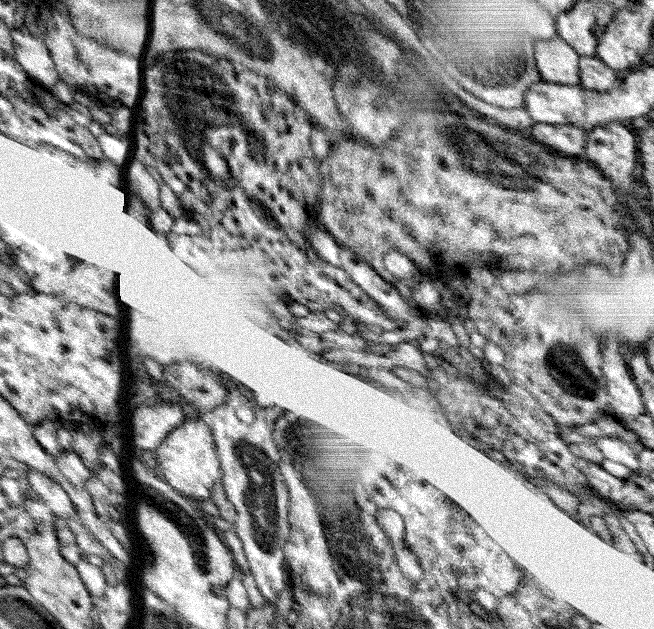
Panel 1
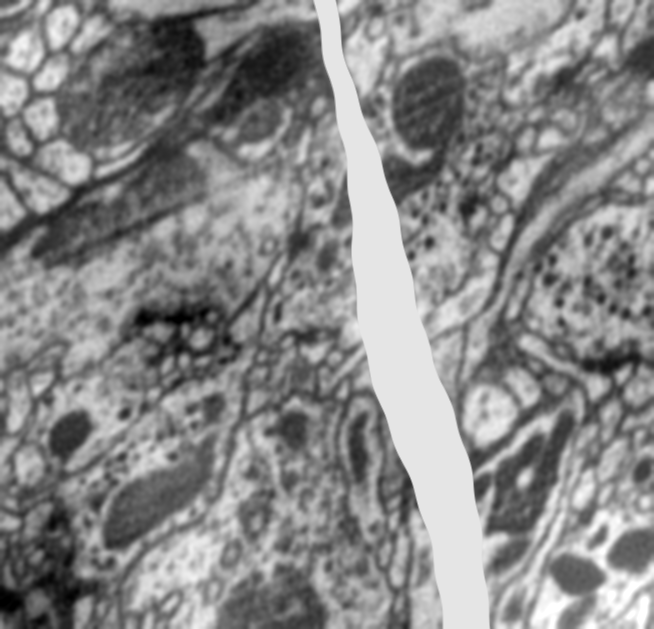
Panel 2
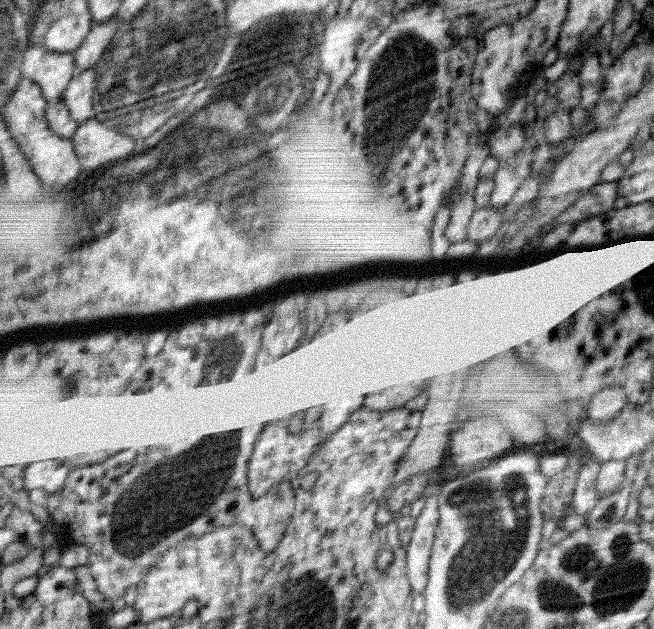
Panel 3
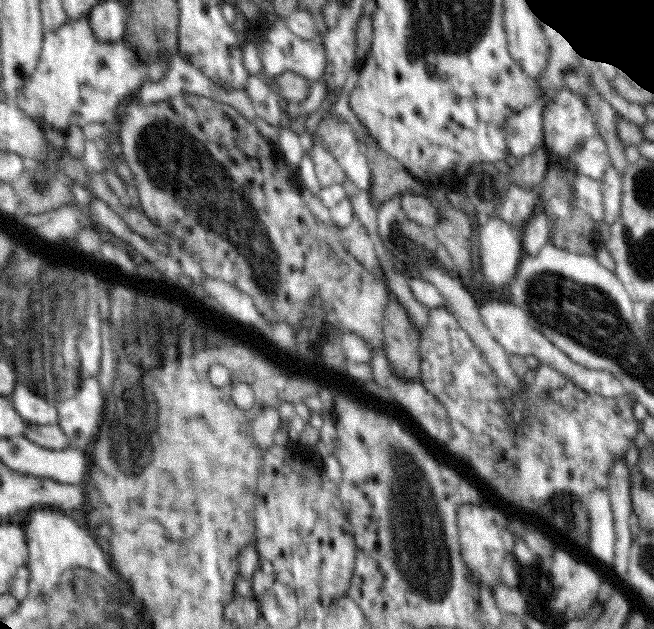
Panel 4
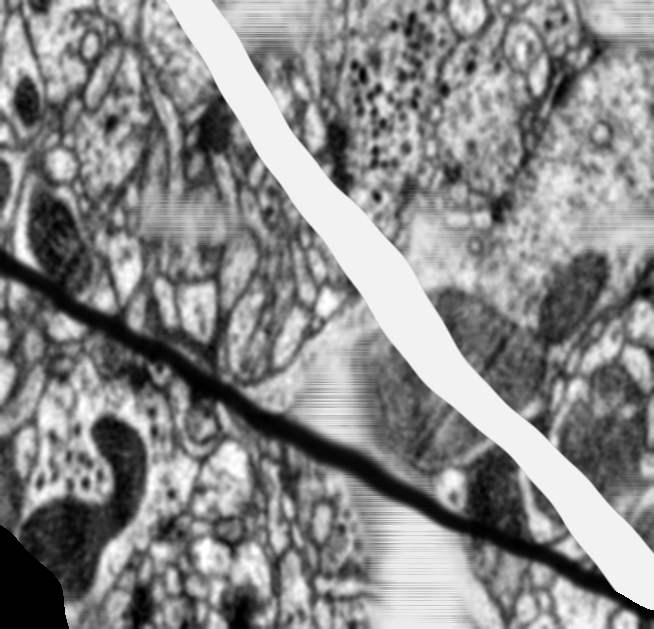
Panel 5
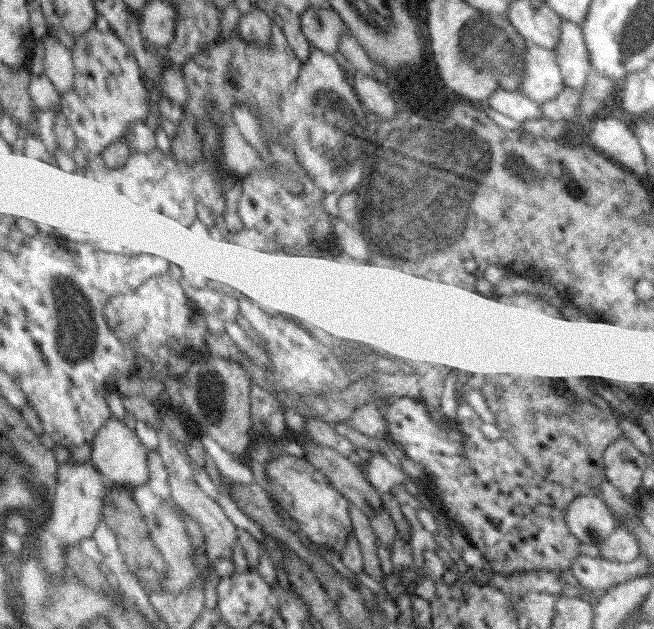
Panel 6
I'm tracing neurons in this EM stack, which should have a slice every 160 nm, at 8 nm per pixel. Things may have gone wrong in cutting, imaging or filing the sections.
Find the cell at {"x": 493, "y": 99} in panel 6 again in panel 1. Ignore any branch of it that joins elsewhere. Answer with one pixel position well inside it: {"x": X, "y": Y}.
{"x": 548, "y": 104}

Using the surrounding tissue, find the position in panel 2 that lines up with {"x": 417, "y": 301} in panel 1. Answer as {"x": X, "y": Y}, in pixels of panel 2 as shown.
{"x": 217, "y": 328}

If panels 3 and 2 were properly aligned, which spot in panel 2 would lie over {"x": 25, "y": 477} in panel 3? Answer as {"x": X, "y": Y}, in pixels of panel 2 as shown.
{"x": 8, "y": 482}

